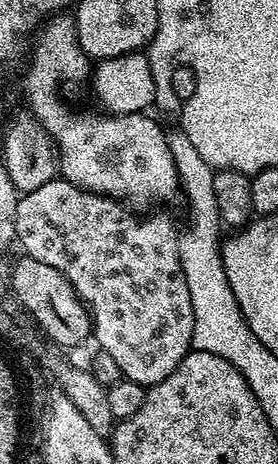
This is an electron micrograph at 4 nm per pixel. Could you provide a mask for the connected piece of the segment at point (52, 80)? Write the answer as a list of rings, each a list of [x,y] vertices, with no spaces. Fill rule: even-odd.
[[[51,16],[37,30],[36,36],[38,38],[32,41],[34,54],[22,81],[22,93],[30,104],[27,105],[29,112],[54,141],[61,176],[76,187],[113,197],[135,211],[166,207],[162,205],[180,193],[167,130],[162,130],[152,118],[146,117],[150,115],[145,112],[113,115],[105,111],[73,113],[62,102],[62,85],[85,82],[92,73],[92,61],[78,42],[73,16]]]

